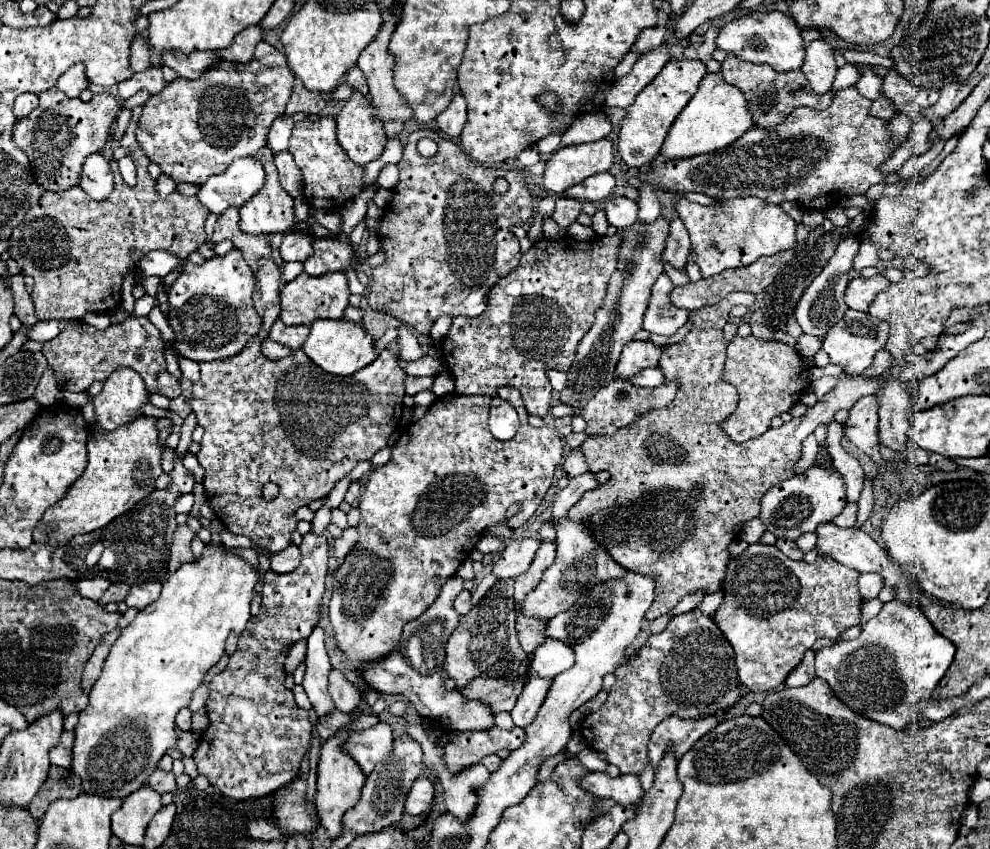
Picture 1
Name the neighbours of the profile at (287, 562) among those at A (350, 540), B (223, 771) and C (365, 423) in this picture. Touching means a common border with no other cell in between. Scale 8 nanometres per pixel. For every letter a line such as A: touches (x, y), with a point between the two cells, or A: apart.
A: apart
B: touches (294, 568)
C: touches (282, 548)

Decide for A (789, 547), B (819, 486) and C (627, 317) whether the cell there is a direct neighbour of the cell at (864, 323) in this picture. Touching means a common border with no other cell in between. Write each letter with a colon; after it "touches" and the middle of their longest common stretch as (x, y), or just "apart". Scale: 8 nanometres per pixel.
A: apart
B: apart
C: apart

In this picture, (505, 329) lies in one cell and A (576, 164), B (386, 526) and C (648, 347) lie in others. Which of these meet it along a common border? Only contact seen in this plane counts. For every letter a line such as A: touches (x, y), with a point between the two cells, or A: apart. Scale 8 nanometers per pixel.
A: apart
B: touches (518, 391)
C: apart

